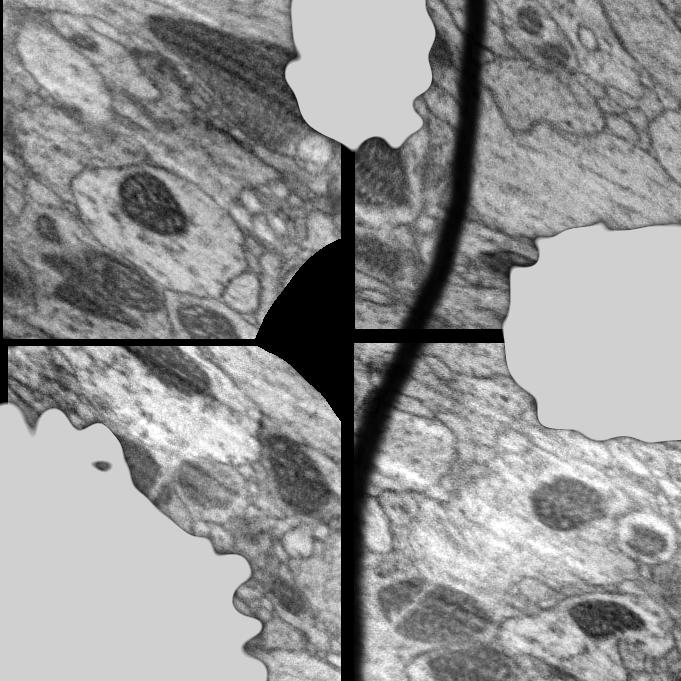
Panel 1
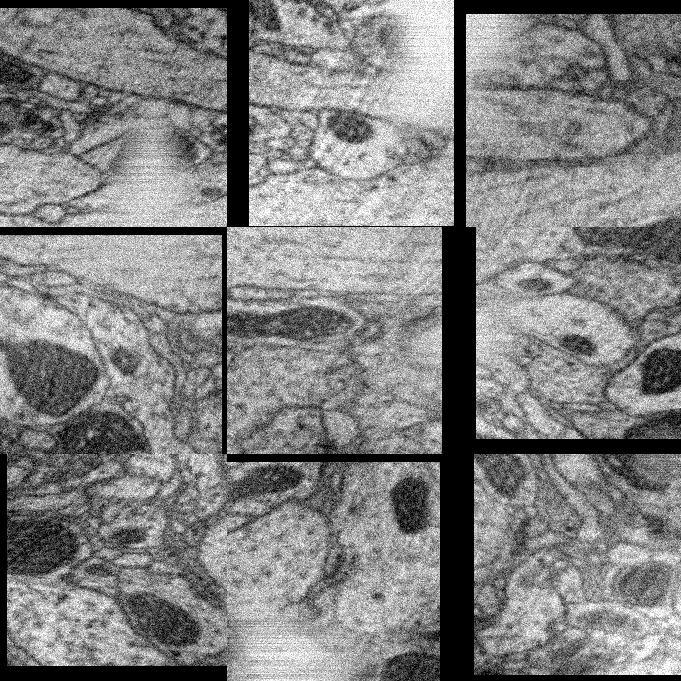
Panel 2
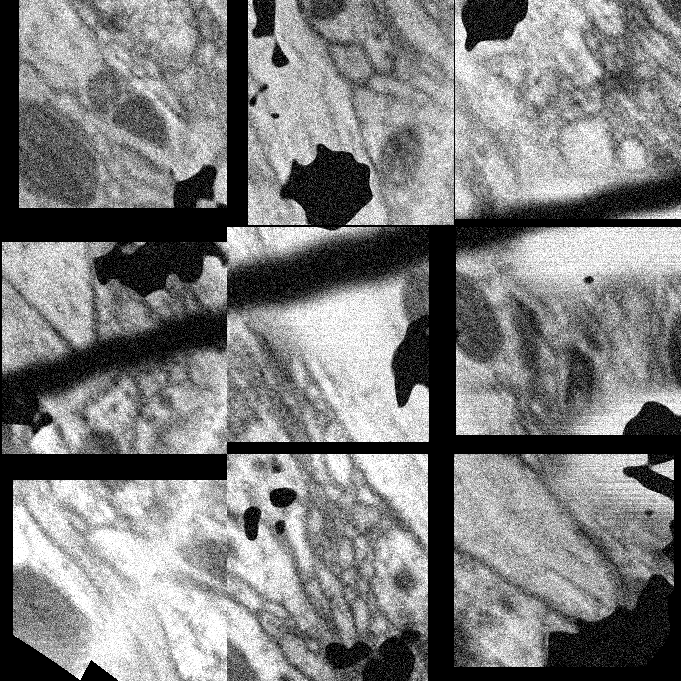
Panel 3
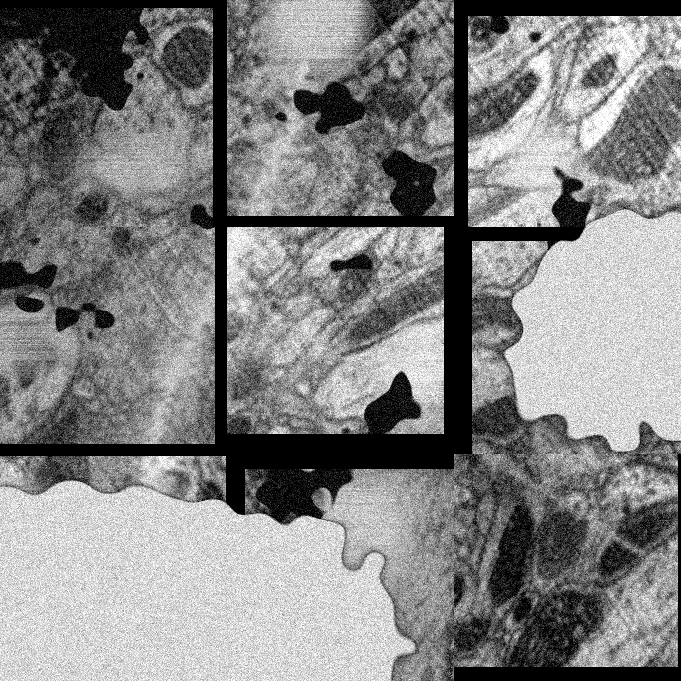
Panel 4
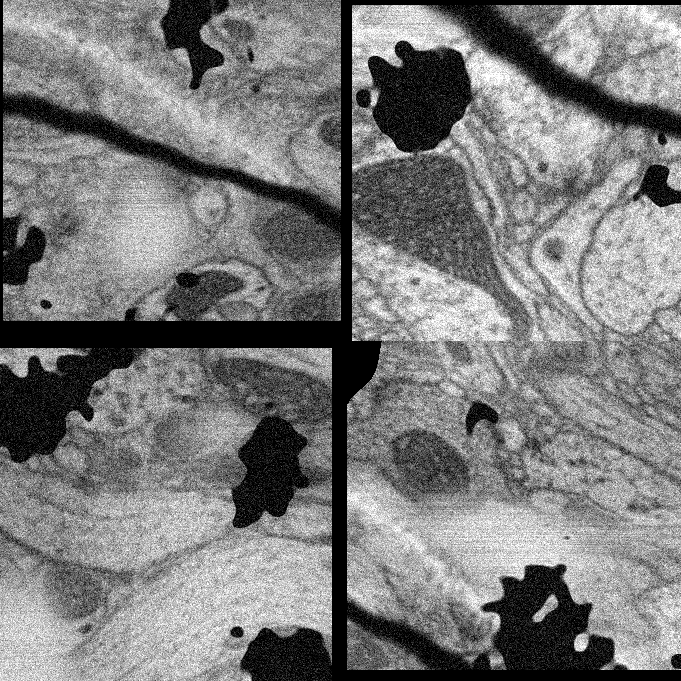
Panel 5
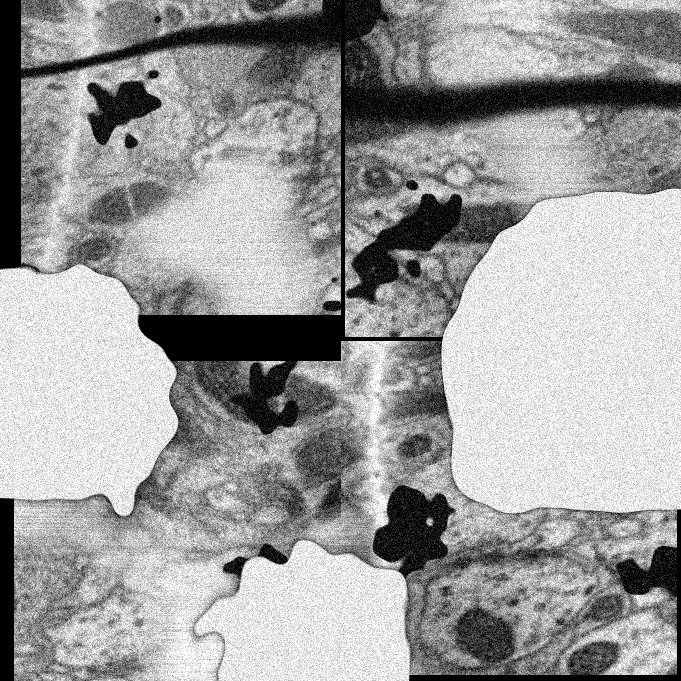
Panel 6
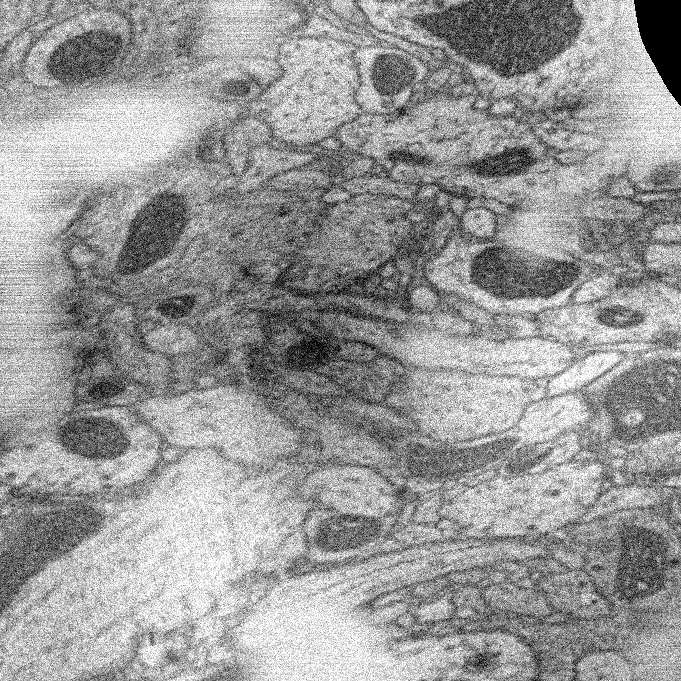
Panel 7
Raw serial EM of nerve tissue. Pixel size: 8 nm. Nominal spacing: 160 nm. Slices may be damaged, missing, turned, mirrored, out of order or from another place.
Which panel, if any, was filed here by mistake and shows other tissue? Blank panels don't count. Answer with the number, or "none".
3

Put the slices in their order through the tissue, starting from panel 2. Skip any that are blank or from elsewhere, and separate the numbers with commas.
2, 1, 5, 7, 4, 6

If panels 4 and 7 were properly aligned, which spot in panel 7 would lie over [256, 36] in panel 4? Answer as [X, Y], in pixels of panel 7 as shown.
[430, 103]

